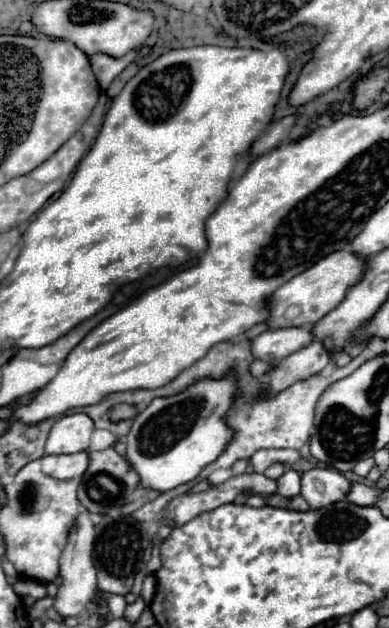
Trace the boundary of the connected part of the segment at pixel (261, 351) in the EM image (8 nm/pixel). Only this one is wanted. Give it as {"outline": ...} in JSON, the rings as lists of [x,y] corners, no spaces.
{"outline":[[[296,326],[296,328],[280,328],[280,330],[266,330],[252,340],[252,352],[258,360],[274,360],[280,362],[286,356],[302,350],[304,346],[314,342],[310,326]]]}

